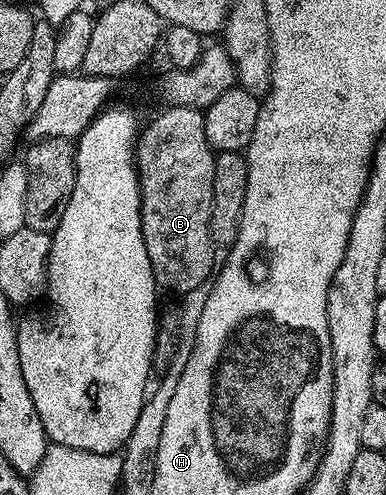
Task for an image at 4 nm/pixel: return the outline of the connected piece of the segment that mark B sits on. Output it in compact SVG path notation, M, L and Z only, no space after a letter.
M193 107L163 108L157 119L152 119L141 130L134 148L136 172L140 175L140 212L142 213L142 237L146 241L146 253L150 257L152 272L157 284L168 291L177 291L180 297L209 282L217 262L212 234L210 233L210 209L214 197L214 165L216 155L206 141L204 111Z

